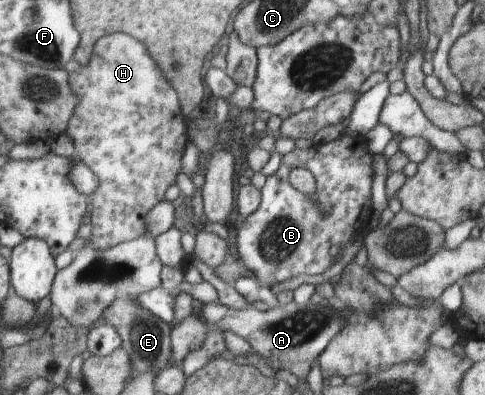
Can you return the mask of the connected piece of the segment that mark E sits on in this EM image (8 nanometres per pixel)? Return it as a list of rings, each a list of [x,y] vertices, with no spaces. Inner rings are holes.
[[[116,298],[106,309],[104,315],[106,321],[120,334],[121,348],[128,354],[130,365],[132,365],[131,378],[153,372],[153,379],[157,373],[164,368],[170,360],[170,325],[155,315],[144,311],[134,298]]]

